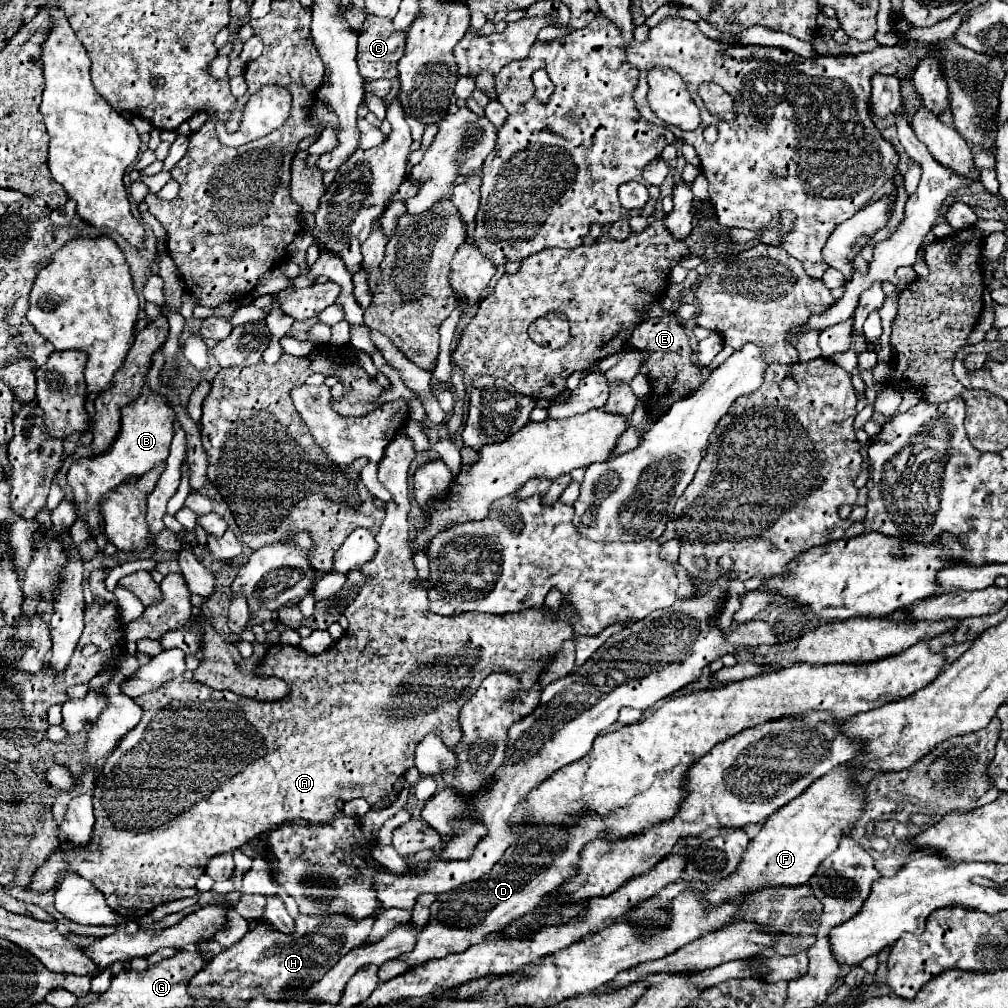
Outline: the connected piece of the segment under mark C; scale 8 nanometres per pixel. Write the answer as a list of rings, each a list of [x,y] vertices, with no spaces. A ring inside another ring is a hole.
[[[366,15],[366,21],[364,25],[356,31],[352,29],[358,37],[358,69],[360,69],[360,75],[368,81],[376,81],[376,79],[392,79],[398,75],[398,61],[400,57],[404,55],[404,41],[406,41],[406,35],[404,33],[396,33],[394,25],[390,19],[382,19],[382,17],[376,17],[376,15]]]

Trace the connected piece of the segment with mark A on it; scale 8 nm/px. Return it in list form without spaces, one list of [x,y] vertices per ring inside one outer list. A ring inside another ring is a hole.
[[[396,437],[390,447],[386,449],[386,459],[382,459],[382,463],[378,465],[378,479],[380,483],[392,493],[390,503],[386,505],[386,517],[384,523],[375,536],[378,541],[378,551],[374,555],[372,561],[364,563],[362,573],[368,577],[366,587],[362,587],[362,591],[358,593],[358,597],[354,599],[354,603],[350,607],[344,609],[346,619],[350,621],[348,625],[348,633],[344,633],[336,643],[332,643],[324,653],[320,655],[308,655],[306,651],[292,647],[292,645],[284,645],[284,643],[276,643],[260,661],[258,665],[258,677],[278,677],[278,679],[286,679],[286,683],[290,685],[290,693],[284,699],[278,701],[256,701],[256,699],[246,699],[240,697],[232,691],[214,691],[206,685],[196,683],[194,679],[186,679],[186,677],[176,677],[166,681],[162,687],[158,687],[156,691],[150,693],[142,693],[138,697],[134,697],[134,703],[138,703],[144,713],[140,723],[128,731],[122,741],[118,743],[118,747],[112,751],[112,755],[106,759],[102,771],[96,777],[96,787],[94,787],[94,831],[90,837],[90,843],[86,847],[74,847],[74,843],[64,841],[48,859],[44,865],[40,865],[34,875],[32,881],[26,885],[28,891],[34,893],[44,893],[48,889],[54,889],[60,885],[60,879],[66,871],[76,873],[84,879],[88,879],[106,899],[108,907],[126,917],[126,919],[140,919],[144,917],[144,913],[150,913],[154,907],[162,905],[162,903],[170,903],[182,897],[190,897],[196,893],[194,883],[196,879],[204,873],[206,861],[212,855],[220,855],[220,853],[232,853],[234,849],[246,845],[248,841],[252,841],[254,837],[272,831],[274,827],[280,827],[282,823],[288,823],[292,819],[304,819],[308,823],[320,823],[320,821],[328,821],[336,815],[338,807],[336,801],[352,801],[356,797],[366,799],[370,805],[378,803],[380,799],[384,799],[388,793],[393,790],[393,785],[398,781],[398,777],[402,777],[414,761],[414,749],[418,745],[418,741],[422,741],[424,735],[428,733],[436,733],[442,737],[446,747],[454,747],[454,743],[458,743],[458,739],[462,737],[462,731],[458,727],[458,713],[462,709],[464,697],[460,697],[456,691],[458,683],[452,683],[450,679],[464,679],[464,677],[476,677],[480,681],[480,677],[486,677],[490,673],[508,673],[508,675],[518,675],[522,679],[522,685],[532,687],[534,683],[538,683],[538,677],[542,673],[542,667],[546,667],[546,663],[554,657],[554,653],[558,653],[558,649],[562,647],[564,641],[568,639],[576,639],[568,619],[574,617],[574,613],[570,611],[570,607],[566,607],[566,603],[562,605],[562,611],[550,613],[544,607],[542,609],[534,609],[534,611],[522,611],[518,615],[476,615],[476,613],[454,613],[450,617],[440,617],[434,613],[428,613],[428,597],[426,597],[426,589],[420,585],[420,577],[418,571],[414,567],[412,561],[412,551],[408,545],[408,513],[410,513],[410,489],[408,489],[408,469],[410,469],[410,461],[416,457],[416,451],[412,447],[412,439],[408,437]],[[502,663],[508,663],[508,671],[500,669]]]

